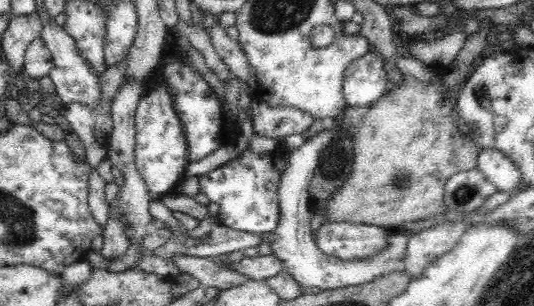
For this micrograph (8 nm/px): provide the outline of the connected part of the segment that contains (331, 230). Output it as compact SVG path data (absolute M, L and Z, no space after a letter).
M325 223L317 232L316 244L326 256L343 261L365 260L389 250L388 238L393 232L368 224Z

